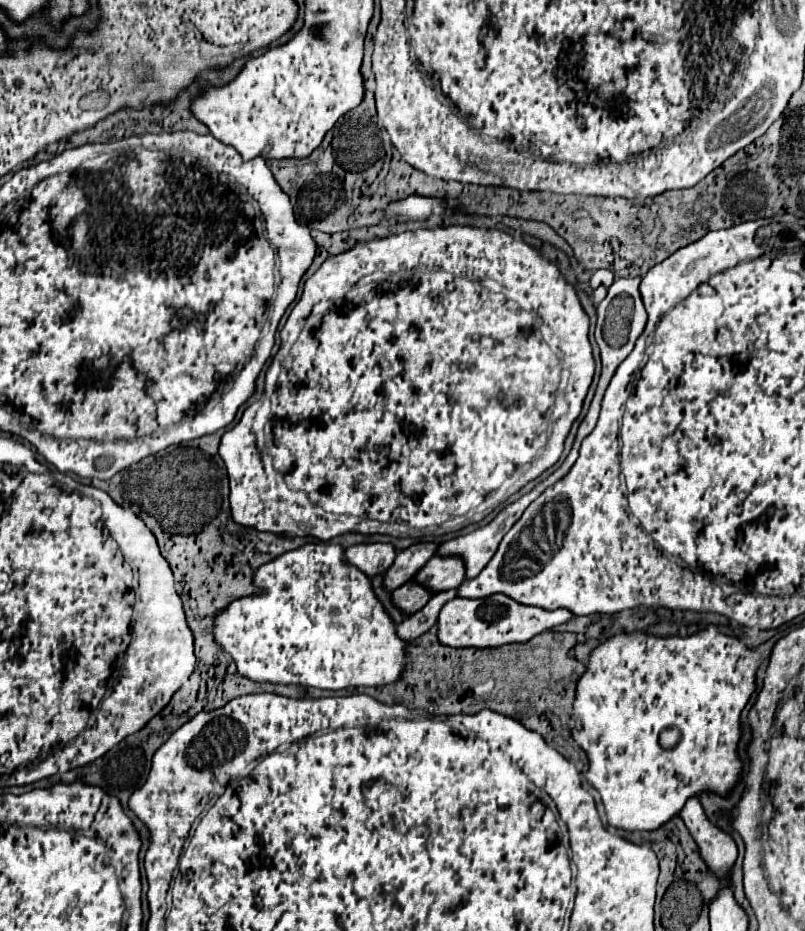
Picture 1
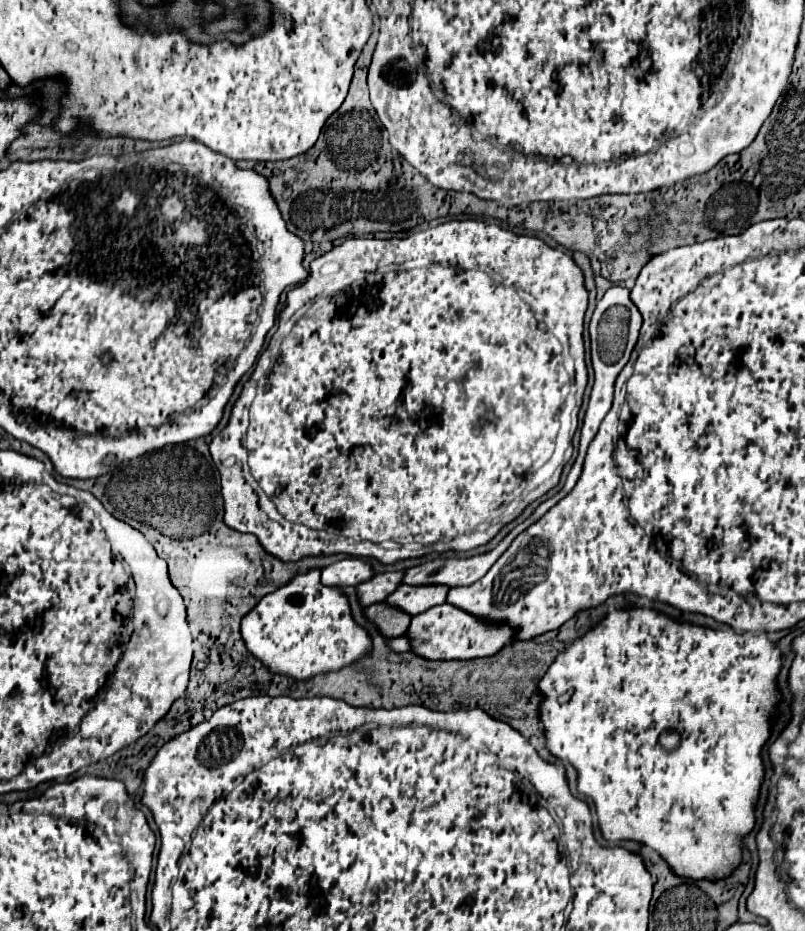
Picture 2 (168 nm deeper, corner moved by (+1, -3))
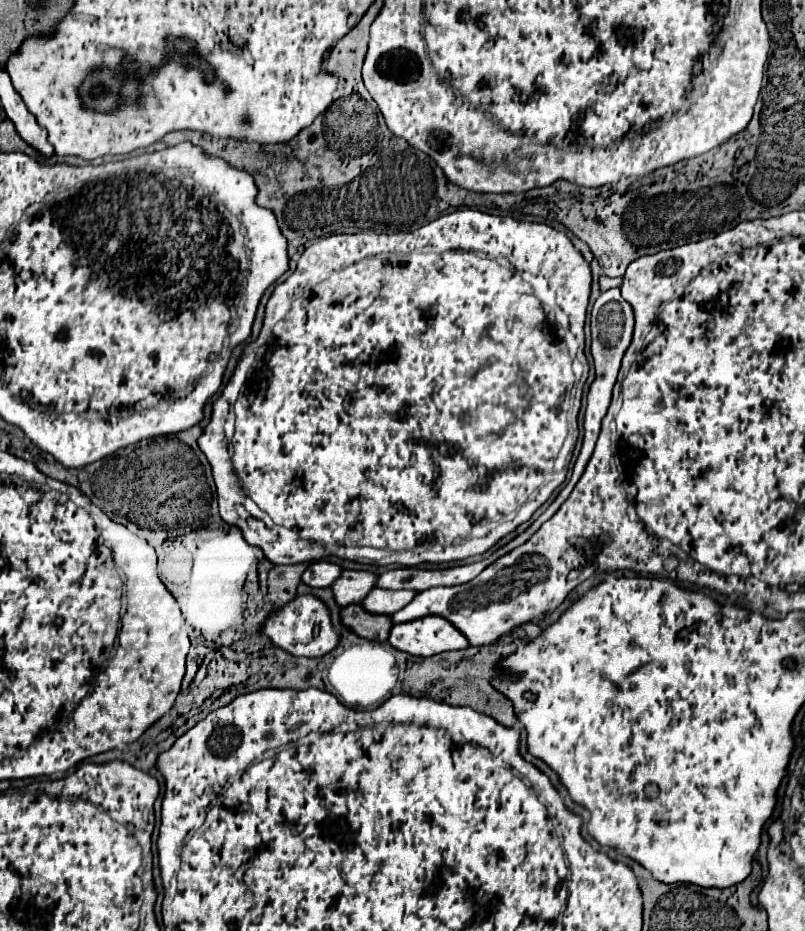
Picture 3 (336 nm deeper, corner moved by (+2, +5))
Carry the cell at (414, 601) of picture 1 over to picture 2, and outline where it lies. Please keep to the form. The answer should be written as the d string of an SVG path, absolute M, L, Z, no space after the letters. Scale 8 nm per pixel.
M375 603L371 607L363 609L363 615L375 623L375 627L379 629L379 633L387 639L387 637L401 637L405 635L411 617L399 609L393 609L385 603Z

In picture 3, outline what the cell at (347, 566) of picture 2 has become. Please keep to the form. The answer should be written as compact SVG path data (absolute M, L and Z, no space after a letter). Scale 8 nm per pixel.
M316 561L310 563L304 571L302 581L310 587L330 587L342 575L342 567L330 561Z

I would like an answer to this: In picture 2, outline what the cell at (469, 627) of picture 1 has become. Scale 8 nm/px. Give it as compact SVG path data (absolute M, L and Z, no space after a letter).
M443 603L437 605L421 615L415 615L411 619L411 625L405 633L411 643L411 651L425 659L477 659L477 657L489 657L495 655L501 647L513 643L515 631L507 625L491 625L477 617L469 617L469 613Z

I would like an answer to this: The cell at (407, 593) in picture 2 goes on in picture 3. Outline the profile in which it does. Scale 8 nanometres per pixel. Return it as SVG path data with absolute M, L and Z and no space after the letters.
M372 589L372 593L368 593L368 597L362 601L364 607L368 607L370 613L380 613L380 615L392 615L400 609L404 609L418 593L410 591L410 589Z

